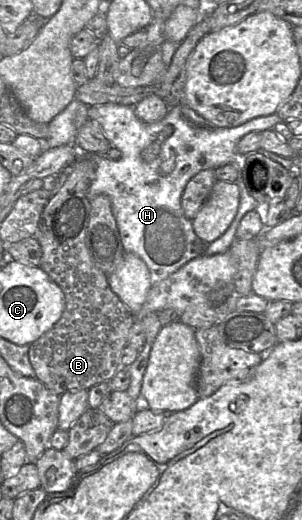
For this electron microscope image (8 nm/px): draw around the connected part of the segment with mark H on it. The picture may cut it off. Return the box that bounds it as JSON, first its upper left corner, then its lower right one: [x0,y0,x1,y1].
[44,98,282,286]

